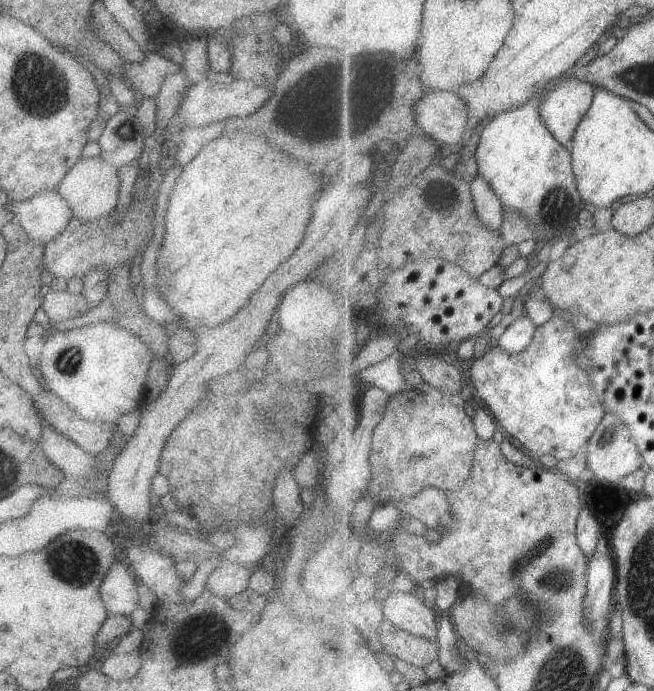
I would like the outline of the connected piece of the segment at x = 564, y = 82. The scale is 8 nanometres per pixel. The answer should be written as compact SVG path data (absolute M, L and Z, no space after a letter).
M575 77L561 79L541 97L544 98L541 103L543 120L557 140L571 149L579 123L596 97L594 86Z

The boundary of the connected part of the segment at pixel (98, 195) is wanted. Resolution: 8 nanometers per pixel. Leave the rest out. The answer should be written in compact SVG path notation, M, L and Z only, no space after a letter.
M99 155L81 157L60 180L57 186L59 196L68 202L72 216L80 221L92 221L111 213L118 200L118 178L116 168Z

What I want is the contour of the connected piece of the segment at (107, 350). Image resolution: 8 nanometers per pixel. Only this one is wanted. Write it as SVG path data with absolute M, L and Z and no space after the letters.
M106 320L48 333L44 336L44 345L34 364L41 373L42 383L46 390L69 405L79 418L106 424L116 423L120 415L137 409L143 404L144 384L154 355L137 336L130 333L125 324L113 324Z

